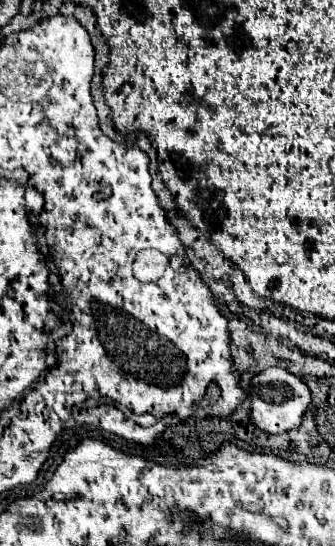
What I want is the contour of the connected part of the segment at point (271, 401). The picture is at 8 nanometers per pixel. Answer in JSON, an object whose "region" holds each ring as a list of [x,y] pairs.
{"region":[[[267,368],[251,378],[249,384],[249,400],[251,400],[251,412],[249,412],[249,422],[269,434],[283,434],[287,430],[293,430],[299,426],[303,412],[307,410],[311,402],[309,388],[291,372],[283,368]]]}

